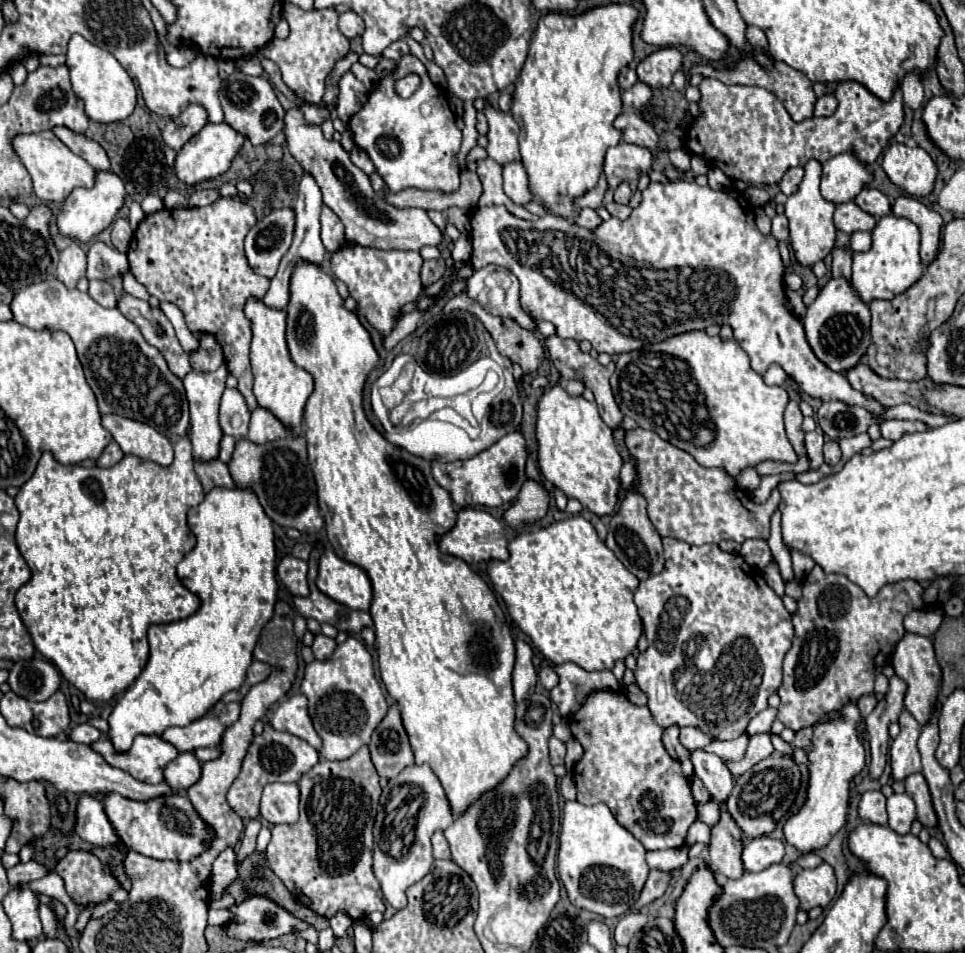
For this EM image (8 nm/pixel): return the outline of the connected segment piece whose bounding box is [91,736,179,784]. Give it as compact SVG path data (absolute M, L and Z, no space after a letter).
M159 736L135 738L135 742L127 754L115 754L115 750L111 750L111 742L107 742L107 738L99 738L91 746L95 752L103 754L103 758L107 758L107 762L111 762L111 766L127 770L133 778L139 778L139 780L151 782L151 784L163 782L165 766L179 756L179 750Z

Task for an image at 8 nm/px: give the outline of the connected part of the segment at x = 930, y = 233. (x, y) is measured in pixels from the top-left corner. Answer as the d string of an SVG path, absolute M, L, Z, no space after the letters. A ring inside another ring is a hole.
M899 196L893 204L893 214L911 220L921 230L921 260L925 266L931 264L939 250L943 218L911 196Z

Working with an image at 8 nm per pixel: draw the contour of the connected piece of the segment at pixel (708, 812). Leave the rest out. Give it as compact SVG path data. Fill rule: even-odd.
M713 800L707 802L707 804L699 804L697 810L699 810L699 820L701 822L705 822L707 826L715 826L717 824L717 820L719 820L719 808L717 808L717 804Z

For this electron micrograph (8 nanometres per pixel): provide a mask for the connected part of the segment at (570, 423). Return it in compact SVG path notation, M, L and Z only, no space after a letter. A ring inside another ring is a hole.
M559 378L557 384L547 388L537 402L535 438L541 474L553 486L561 488L569 498L579 500L597 516L613 512L619 502L617 488L623 458L615 448L613 432L603 426L595 402L589 402L583 396L571 398Z

